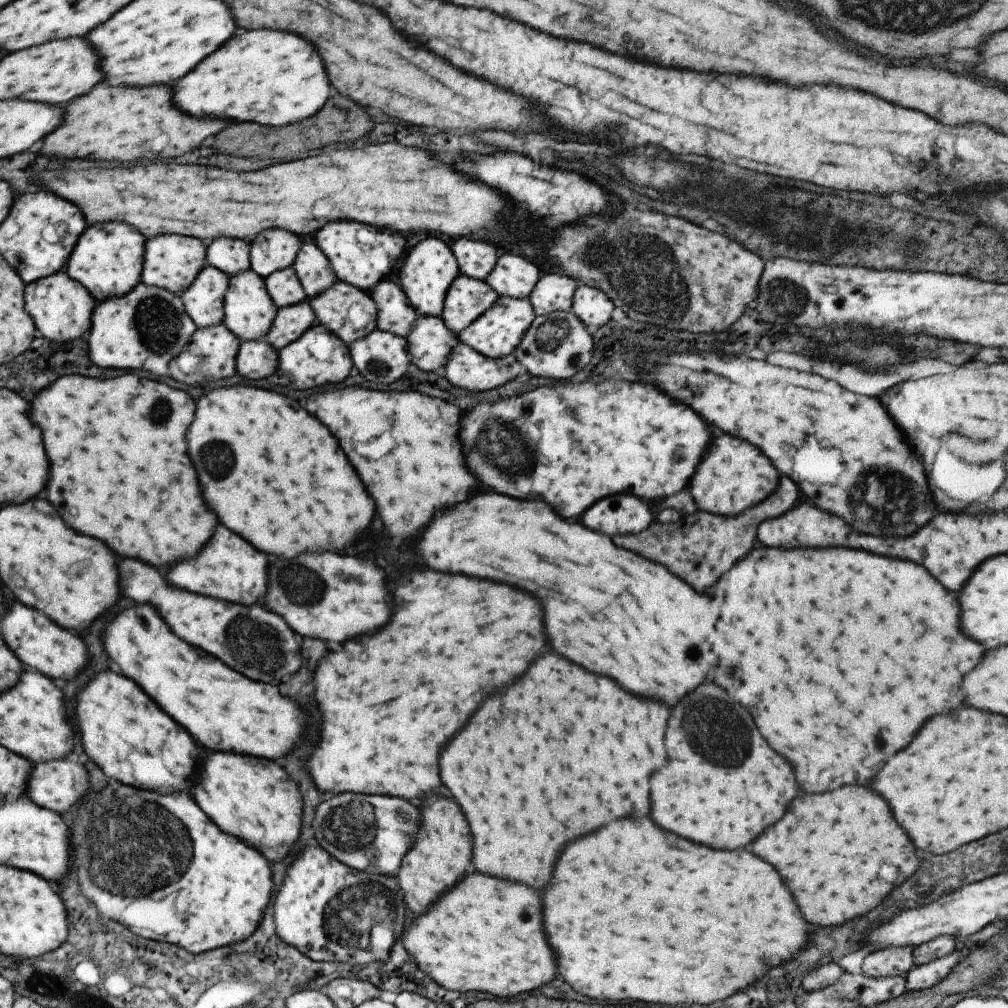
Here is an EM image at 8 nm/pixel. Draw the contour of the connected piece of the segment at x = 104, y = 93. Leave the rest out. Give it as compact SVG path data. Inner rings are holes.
M104 82L94 86L88 94L76 98L68 110L64 112L64 122L44 138L42 154L44 156L58 156L58 158L90 158L90 160L104 160L104 162L134 162L134 160L154 160L154 158L170 158L180 156L188 150L200 146L202 140L214 136L216 132L229 124L218 120L198 120L188 114L182 114L176 106L172 112L166 112L166 100L170 100L172 90L168 86L148 86L148 88L112 88Z

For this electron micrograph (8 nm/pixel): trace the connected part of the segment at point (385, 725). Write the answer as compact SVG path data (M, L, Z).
M420 570L412 574L398 574L394 578L394 584L390 580L390 588L394 588L394 600L396 600L396 612L394 618L390 620L388 626L384 626L378 634L372 636L362 636L356 640L348 640L344 646L344 652L336 652L332 656L326 656L316 670L316 700L320 702L322 718L324 718L324 730L322 730L322 742L318 750L312 754L308 762L308 770L324 792L362 792L362 794L390 794L390 796L400 796L400 798L424 798L428 794L442 794L450 798L452 794L442 784L438 772L438 760L440 751L446 742L468 723L468 718L476 713L478 706L494 694L496 690L508 686L528 670L528 666L542 654L548 652L546 646L546 633L544 630L544 618L542 618L542 605L537 598L531 594L497 584L491 580L480 580L462 575L444 574L442 572L432 572L432 570Z

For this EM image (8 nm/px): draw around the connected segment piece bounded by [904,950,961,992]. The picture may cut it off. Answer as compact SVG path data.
M956 950L952 955L918 965L914 970L909 970L905 975L905 988L908 991L919 991L929 989L943 978L946 978L952 967L959 963L960 953Z

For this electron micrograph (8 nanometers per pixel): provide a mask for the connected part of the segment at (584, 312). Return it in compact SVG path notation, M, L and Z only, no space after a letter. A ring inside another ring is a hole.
M581 283L573 296L573 312L586 326L604 326L612 318L614 304L603 290Z

